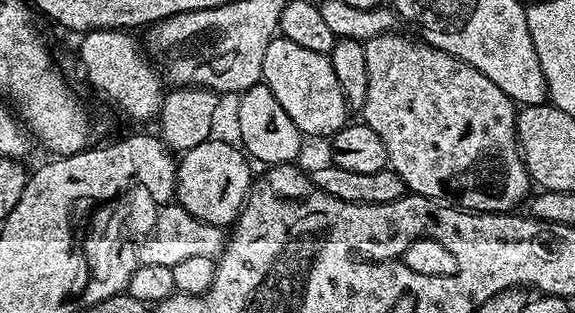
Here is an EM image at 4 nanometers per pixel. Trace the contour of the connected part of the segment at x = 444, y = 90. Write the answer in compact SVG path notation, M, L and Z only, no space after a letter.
M399 32L383 33L374 39L363 42L364 54L366 55L366 103L362 110L362 121L370 127L370 131L375 131L378 139L382 139L386 147L388 164L402 180L404 180L405 190L411 191L417 197L428 197L432 201L439 201L445 205L454 205L458 209L466 209L469 213L511 213L519 210L519 205L529 200L530 192L528 188L533 188L534 182L528 176L528 169L524 165L524 157L520 154L520 141L516 138L516 115L518 106L515 101L502 91L482 71L470 67L462 59L450 55L441 49L435 49L432 45L425 45L423 40L415 39L411 41L408 37L399 37Z

